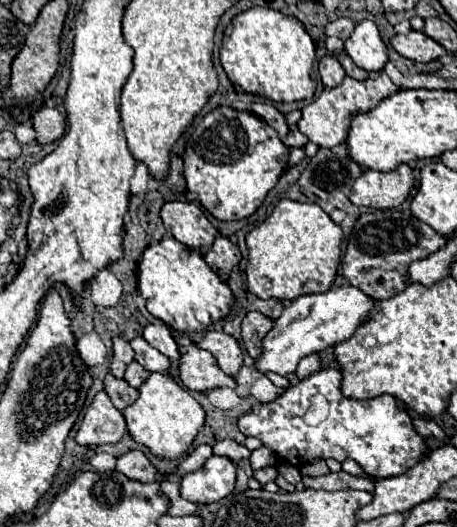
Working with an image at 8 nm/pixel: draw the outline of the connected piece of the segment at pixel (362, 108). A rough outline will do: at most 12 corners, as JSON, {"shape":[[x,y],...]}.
{"shape":[[385,71],[345,77],[301,109],[297,127],[317,147],[347,139],[351,117],[397,91]]}

